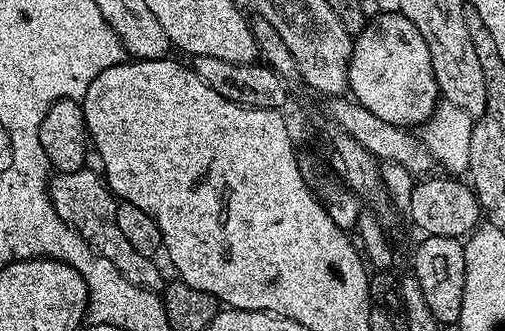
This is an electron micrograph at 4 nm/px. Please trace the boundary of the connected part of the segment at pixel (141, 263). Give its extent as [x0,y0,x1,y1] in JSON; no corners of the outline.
[48,166,166,293]

